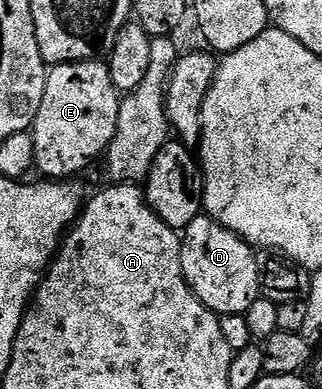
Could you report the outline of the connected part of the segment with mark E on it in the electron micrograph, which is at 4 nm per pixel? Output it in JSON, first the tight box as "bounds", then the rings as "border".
{"bounds":[32,60,120,180],"border":[[[91,60],[89,62],[62,62],[59,66],[50,66],[46,75],[46,87],[44,88],[44,100],[40,100],[40,112],[36,112],[36,120],[32,127],[32,135],[35,142],[34,165],[50,180],[74,180],[81,170],[86,170],[94,161],[101,159],[107,153],[112,140],[118,136],[118,117],[120,116],[120,91],[114,83],[114,75],[105,61]]]}

